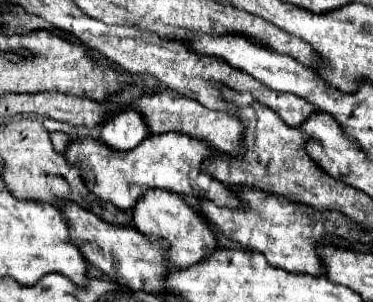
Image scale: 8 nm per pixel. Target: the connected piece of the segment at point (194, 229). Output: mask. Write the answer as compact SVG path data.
M149 189L137 199L131 215L139 231L145 231L145 235L153 239L163 237L169 241L167 261L171 263L171 267L179 267L179 269L191 267L193 263L201 261L203 257L209 255L209 251L217 247L213 229L203 219L199 219L199 215L195 215L195 211L177 193L163 189Z

